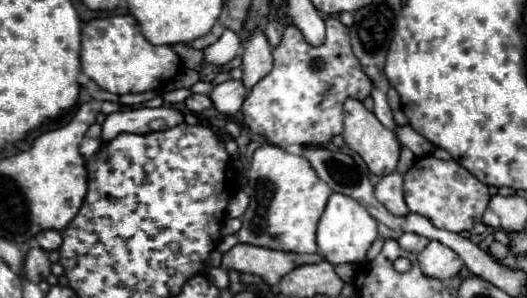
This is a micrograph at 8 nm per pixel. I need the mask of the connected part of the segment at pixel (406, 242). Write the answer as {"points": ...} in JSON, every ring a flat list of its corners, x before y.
{"points":[[403,234,403,236,399,238,399,246,401,246,403,250,415,252,415,254,419,254,427,244,429,244,429,240,423,238,423,236,419,236,419,234]]}

